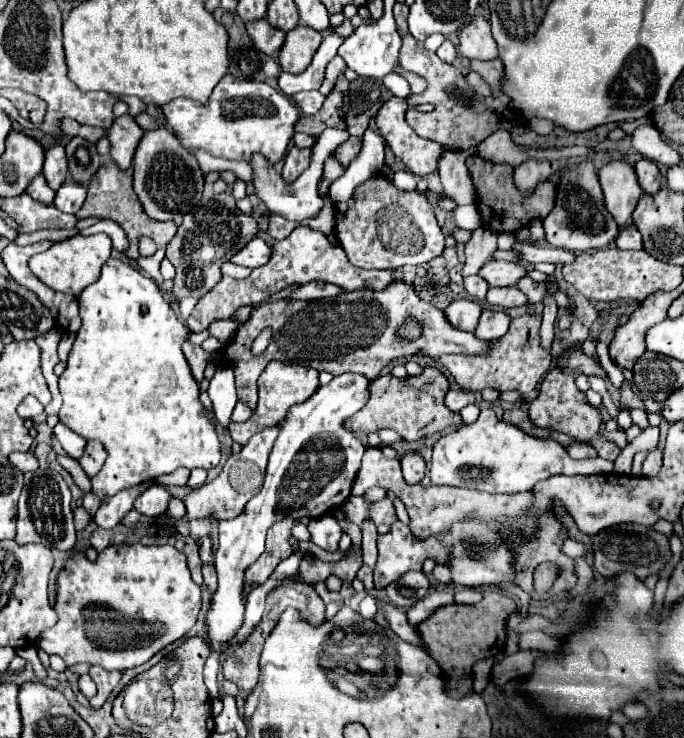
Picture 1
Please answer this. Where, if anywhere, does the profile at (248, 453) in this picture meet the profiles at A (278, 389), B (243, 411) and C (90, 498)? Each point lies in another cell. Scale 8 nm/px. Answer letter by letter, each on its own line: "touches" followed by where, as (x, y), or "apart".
A: touches (258, 432)
B: apart
C: apart

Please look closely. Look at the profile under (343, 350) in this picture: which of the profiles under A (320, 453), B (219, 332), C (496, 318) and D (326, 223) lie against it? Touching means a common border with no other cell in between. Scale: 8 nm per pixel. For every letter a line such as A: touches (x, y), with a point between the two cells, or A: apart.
A: touches (354, 373)
B: touches (234, 336)
C: touches (479, 339)
D: apart

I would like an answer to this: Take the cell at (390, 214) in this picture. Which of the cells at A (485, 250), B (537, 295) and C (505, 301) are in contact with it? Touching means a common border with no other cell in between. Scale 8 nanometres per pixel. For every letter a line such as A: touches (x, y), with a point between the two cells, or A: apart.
A: apart
B: apart
C: apart

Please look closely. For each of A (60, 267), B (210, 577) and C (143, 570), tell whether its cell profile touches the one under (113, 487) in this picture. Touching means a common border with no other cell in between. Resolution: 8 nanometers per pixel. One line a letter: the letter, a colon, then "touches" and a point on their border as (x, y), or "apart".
A: touches (96, 280)
B: apart
C: apart

